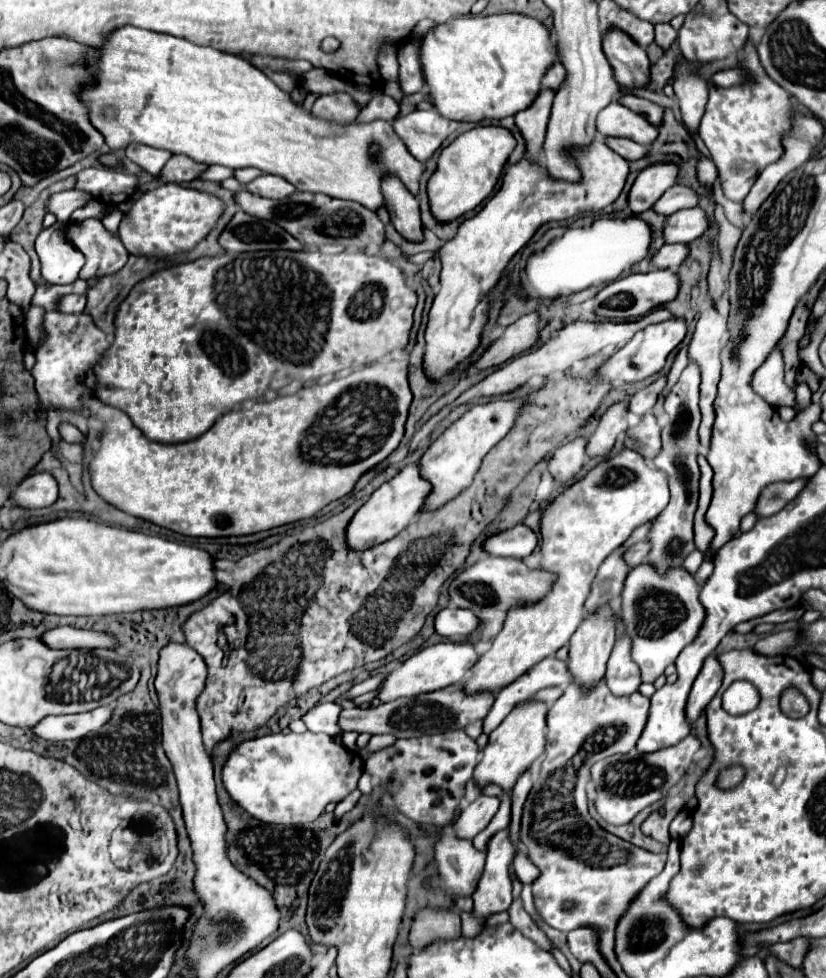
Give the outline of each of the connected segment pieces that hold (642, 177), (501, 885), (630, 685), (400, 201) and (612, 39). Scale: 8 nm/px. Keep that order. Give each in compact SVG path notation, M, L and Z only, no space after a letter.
M653 164L645 168L633 182L627 198L627 206L633 214L649 210L657 198L675 184L677 168L673 164Z
M501 830L497 832L489 846L487 846L487 864L485 864L485 872L477 884L477 890L475 894L471 896L473 898L473 912L461 913L461 933L463 936L473 938L477 936L484 928L486 918L493 914L493 912L503 912L511 906L511 880L509 880L509 874L507 874L507 868L511 866L511 860L515 856L515 848L513 844L509 842L509 834L507 830Z
M619 618L617 620L617 640L615 640L611 658L607 660L607 672L605 672L607 686L615 696L631 694L641 684L639 668L629 656L629 646L631 646L631 640L623 634L623 624Z
M385 174L381 178L381 192L385 198L385 208L391 216L393 226L407 240L421 240L421 218L417 198L403 186L397 176Z
M609 30L603 36L603 52L623 90L643 88L649 82L651 64L645 50L621 30Z

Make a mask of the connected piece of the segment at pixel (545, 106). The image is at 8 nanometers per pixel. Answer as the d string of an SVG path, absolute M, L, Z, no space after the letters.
M543 88L537 96L537 100L531 104L531 108L525 108L523 112L515 114L515 122L527 142L529 158L539 160L539 150L545 140L545 130L551 114L551 104L553 104L555 90Z

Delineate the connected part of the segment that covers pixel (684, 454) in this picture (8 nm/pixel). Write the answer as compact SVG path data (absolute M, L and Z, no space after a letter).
M689 362L689 366L683 370L679 382L665 396L665 412L669 414L669 424L661 430L663 450L653 462L669 478L671 502L657 516L659 520L653 522L653 528L647 536L647 540L653 546L649 556L647 556L647 562L657 564L659 568L681 566L683 558L691 550L695 550L695 544L693 544L693 514L697 510L697 500L699 500L699 466L697 466L699 436L697 436L697 428L699 428L699 422L701 422L701 412L699 412L699 406L697 406L699 404L699 384L701 384L699 366L695 362Z

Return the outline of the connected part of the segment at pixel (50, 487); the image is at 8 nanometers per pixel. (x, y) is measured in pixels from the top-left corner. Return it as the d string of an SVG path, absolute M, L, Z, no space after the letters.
M49 472L27 476L11 494L11 502L15 504L15 508L23 510L47 508L55 500L57 500L57 482Z

